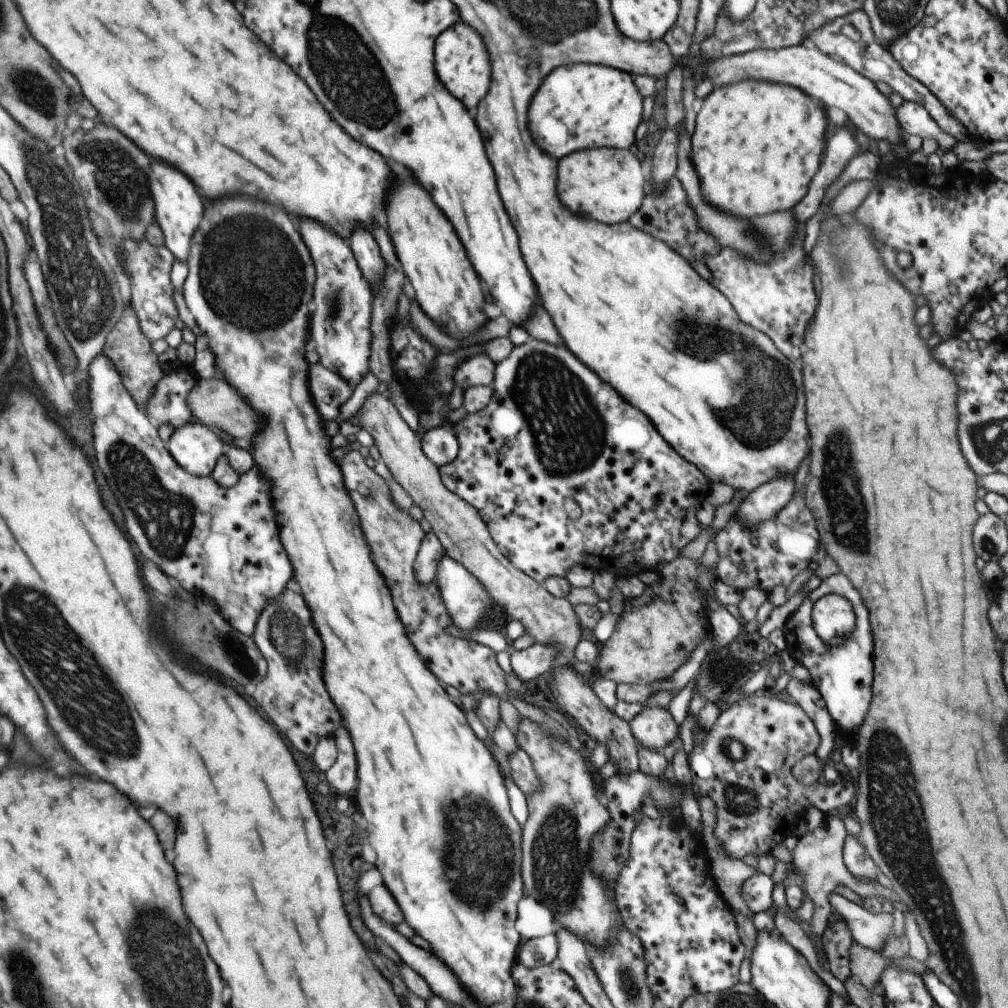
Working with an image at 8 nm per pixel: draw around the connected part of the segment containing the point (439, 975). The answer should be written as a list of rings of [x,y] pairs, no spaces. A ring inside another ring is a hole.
[[[361,896],[359,898],[359,908],[361,908],[361,916],[363,916],[363,922],[367,924],[367,928],[377,936],[377,938],[383,938],[385,943],[397,953],[397,956],[401,958],[403,964],[409,966],[420,978],[423,978],[423,981],[431,988],[431,992],[433,994],[437,994],[437,996],[441,996],[445,1002],[455,1002],[455,1004],[473,1004],[469,998],[467,998],[467,994],[463,992],[463,988],[459,986],[459,982],[455,980],[455,976],[453,974],[449,974],[447,972],[447,968],[441,964],[441,962],[437,962],[437,960],[433,960],[433,956],[431,954],[427,954],[427,952],[423,952],[421,948],[417,948],[417,946],[413,946],[413,944],[409,944],[407,942],[407,938],[403,938],[401,934],[397,934],[391,926],[381,926],[379,924],[379,918],[375,918],[375,914],[369,914],[371,910],[369,910],[369,904],[367,904],[367,900],[365,900],[365,896]]]

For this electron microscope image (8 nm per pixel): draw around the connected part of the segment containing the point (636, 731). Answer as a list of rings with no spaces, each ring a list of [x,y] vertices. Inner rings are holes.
[[[643,706],[642,710],[629,721],[629,726],[639,746],[655,751],[661,751],[678,734],[677,724],[671,714],[659,706]]]

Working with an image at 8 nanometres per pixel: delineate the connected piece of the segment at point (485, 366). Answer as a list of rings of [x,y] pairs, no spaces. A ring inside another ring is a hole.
[[[477,351],[477,354],[463,360],[453,372],[454,385],[464,391],[471,386],[490,386],[494,381],[497,362],[491,354]]]

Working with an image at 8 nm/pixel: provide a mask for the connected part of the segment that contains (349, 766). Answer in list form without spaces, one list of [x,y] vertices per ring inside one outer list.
[[[341,728],[337,730],[335,740],[338,747],[338,760],[327,772],[327,780],[341,794],[351,794],[351,790],[357,788],[357,772],[355,772],[357,762],[351,746],[351,736],[345,728]]]

